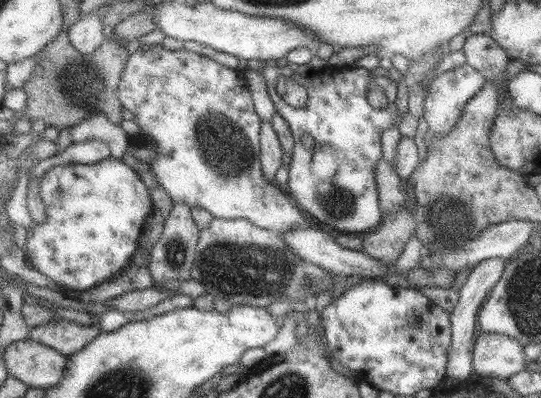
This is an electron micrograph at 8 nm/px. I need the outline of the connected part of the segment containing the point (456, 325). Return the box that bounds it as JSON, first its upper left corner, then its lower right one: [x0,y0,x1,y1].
[445,257,508,381]

